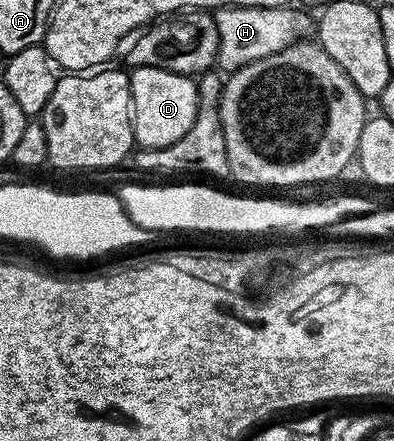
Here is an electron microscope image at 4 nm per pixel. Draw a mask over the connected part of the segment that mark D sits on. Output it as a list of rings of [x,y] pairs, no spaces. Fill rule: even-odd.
[[[136,67],[130,77],[130,120],[134,130],[134,141],[139,148],[155,151],[170,147],[188,129],[198,116],[198,85],[191,76],[172,73],[159,67]]]

